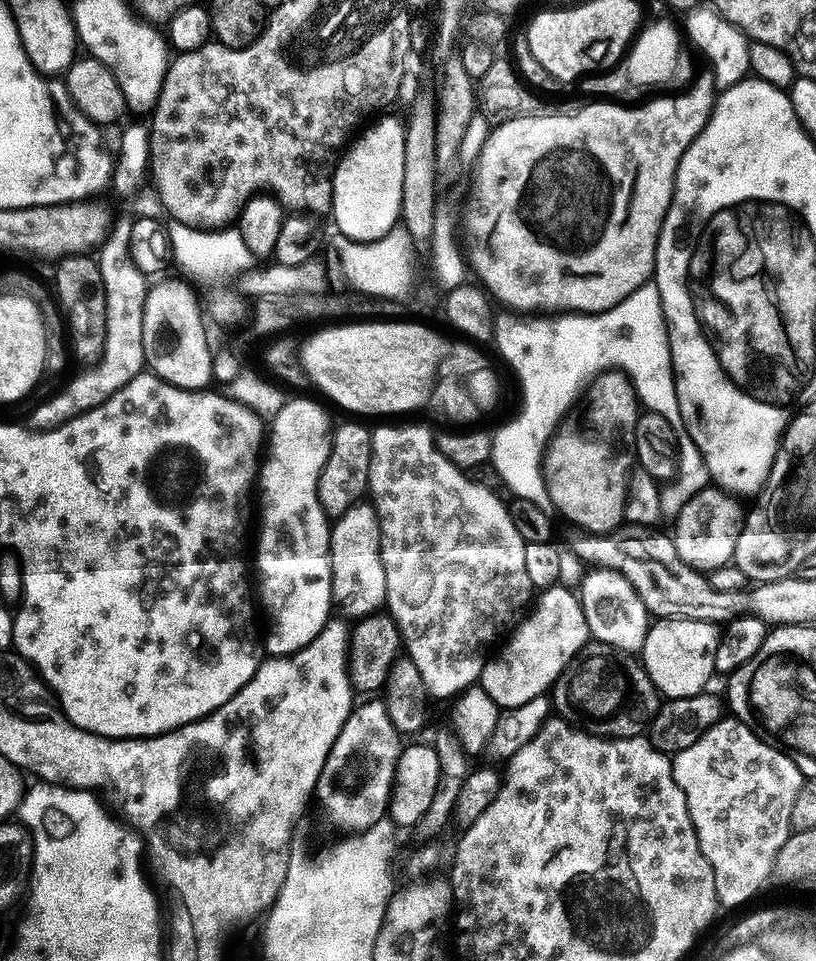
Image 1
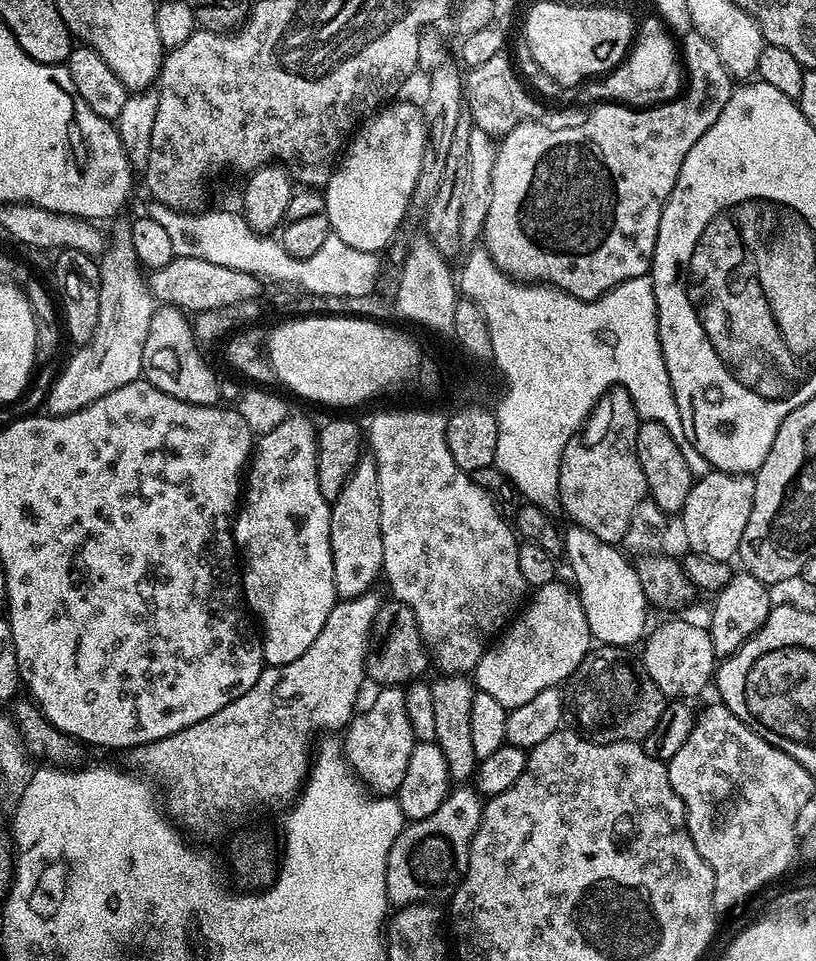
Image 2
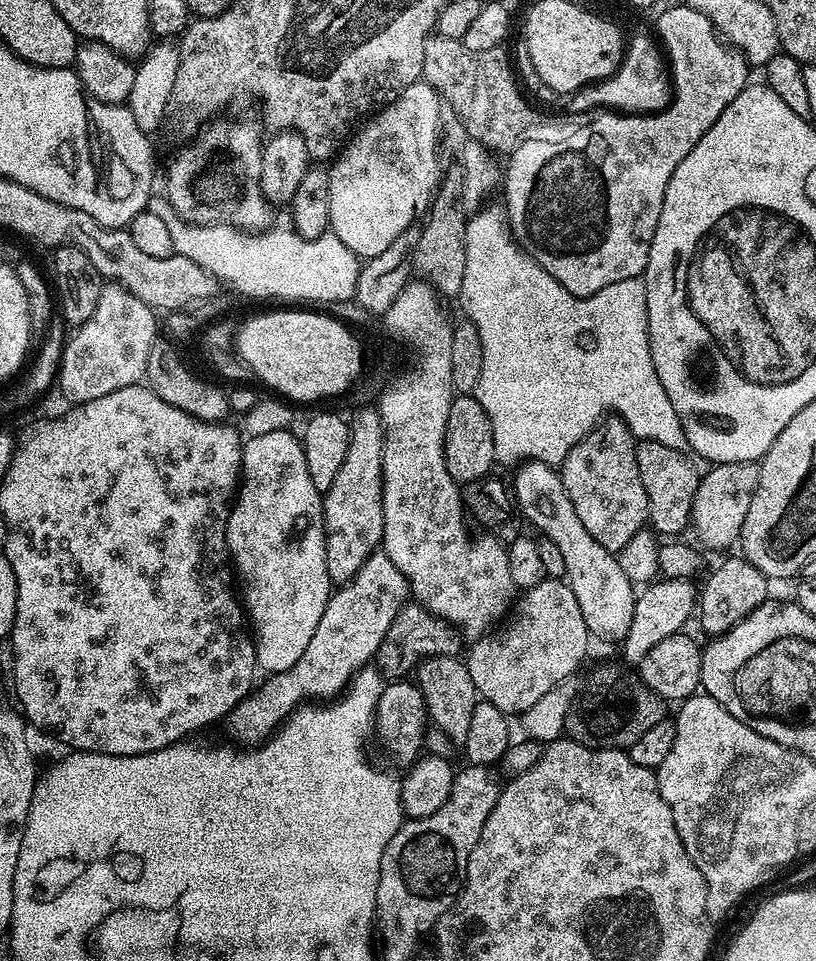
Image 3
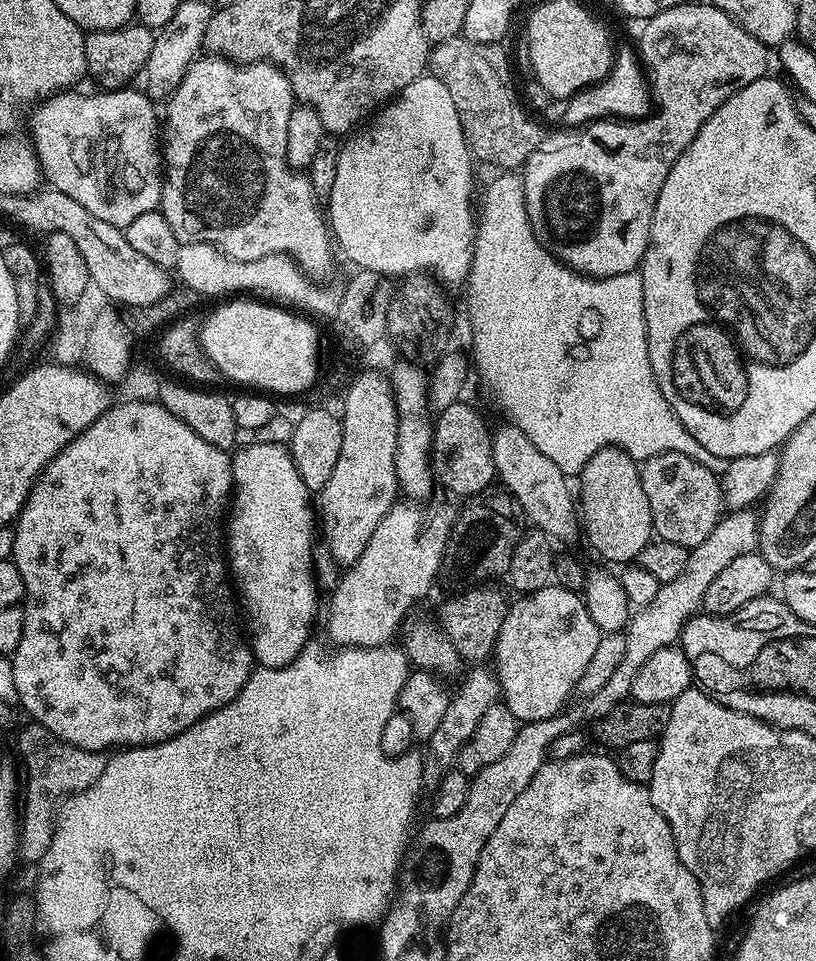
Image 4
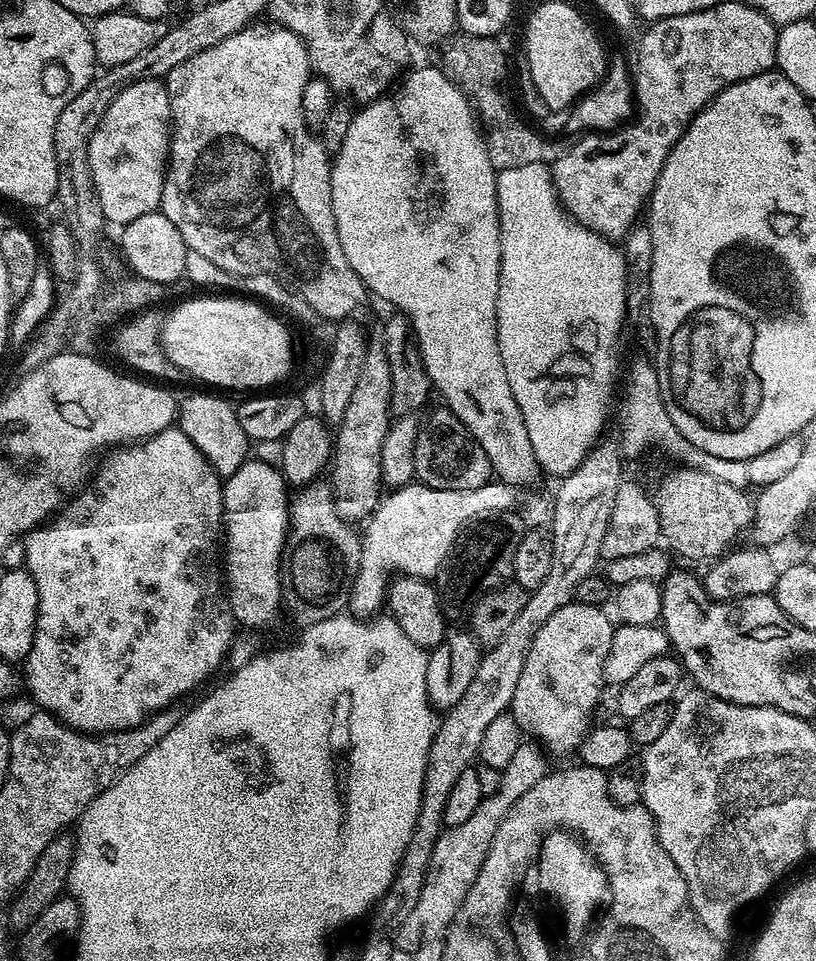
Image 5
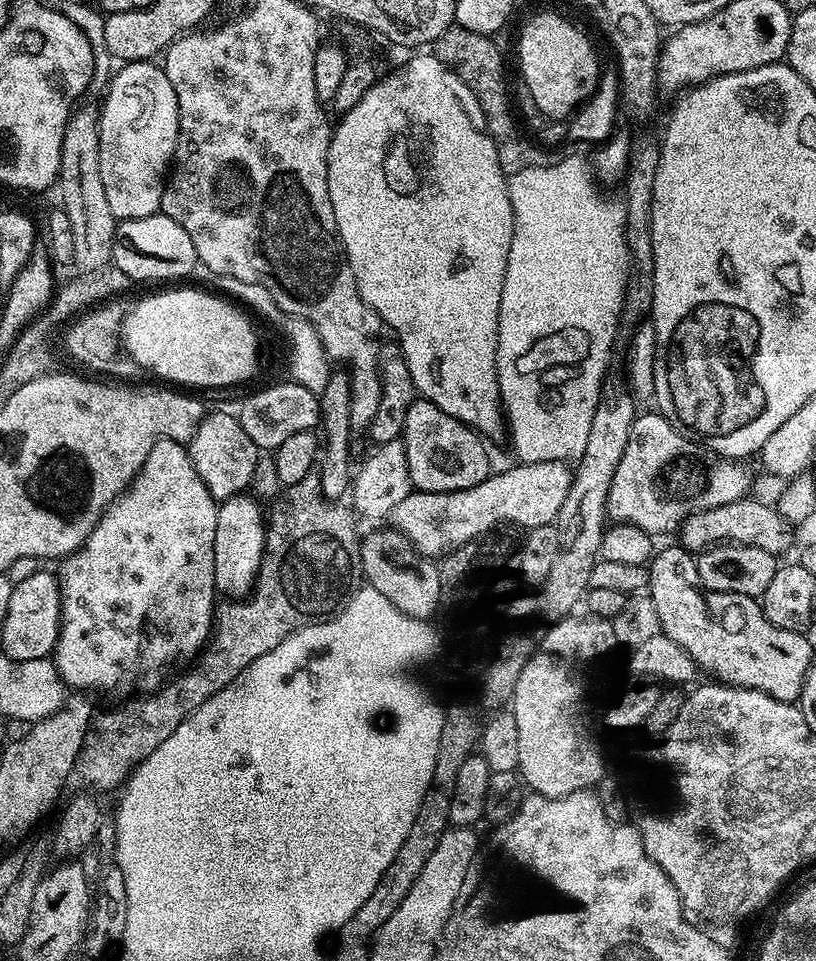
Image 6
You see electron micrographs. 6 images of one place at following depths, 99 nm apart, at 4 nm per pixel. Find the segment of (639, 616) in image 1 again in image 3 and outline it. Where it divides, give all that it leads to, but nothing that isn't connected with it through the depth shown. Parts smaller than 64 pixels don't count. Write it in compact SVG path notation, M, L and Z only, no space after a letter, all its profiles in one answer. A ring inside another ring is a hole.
M529 461L519 468L516 488L514 484L519 515L530 520L560 551L560 560L568 574L566 583L574 590L574 598L578 598L578 610L582 610L589 633L604 640L623 641L630 630L638 597L632 580L626 578L619 559L582 526L582 518L578 518L578 510L574 510L574 502L570 502L570 494L566 494L566 486L553 465Z

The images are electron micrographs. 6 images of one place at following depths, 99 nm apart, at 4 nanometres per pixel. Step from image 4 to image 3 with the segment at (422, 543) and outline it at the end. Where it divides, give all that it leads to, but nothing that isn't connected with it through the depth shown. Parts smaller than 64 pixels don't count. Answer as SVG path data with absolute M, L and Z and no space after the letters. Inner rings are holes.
M383 551L373 552L352 582L337 587L329 596L328 605L322 614L322 622L318 622L318 630L314 630L314 638L310 638L310 646L306 646L306 654L302 654L302 658L298 658L298 662L294 662L290 670L271 673L265 679L268 681L261 688L259 685L232 709L230 721L232 720L233 734L240 740L267 741L288 717L301 707L302 702L328 702L339 697L351 685L356 673L375 657L384 635L390 630L390 622L394 622L397 612L404 607L409 596L408 581L394 566L394 562L390 562L390 558L385 556Z

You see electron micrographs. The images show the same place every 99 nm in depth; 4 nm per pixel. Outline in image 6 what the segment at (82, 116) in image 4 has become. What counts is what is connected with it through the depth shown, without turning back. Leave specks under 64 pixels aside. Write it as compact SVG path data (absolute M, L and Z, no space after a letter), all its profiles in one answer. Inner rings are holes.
M133 60L115 69L107 85L107 92L108 97L100 108L100 169L110 209L117 221L157 215L166 177L176 154L180 129L178 98L174 94L174 86L170 86L170 78L166 78L159 63Z

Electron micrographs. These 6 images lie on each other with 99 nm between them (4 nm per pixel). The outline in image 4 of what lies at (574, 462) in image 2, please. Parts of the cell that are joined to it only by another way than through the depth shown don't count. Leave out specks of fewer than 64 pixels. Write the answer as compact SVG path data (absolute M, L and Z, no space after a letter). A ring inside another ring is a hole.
M609 446L598 450L586 462L586 466L578 473L580 480L580 492L578 488L578 508L582 513L582 532L588 535L592 548L604 560L609 560L615 566L624 566L635 561L639 554L653 539L652 515L650 514L650 502L646 498L646 490L642 490L642 478L640 477L640 464L632 459L630 454L623 452L621 448Z

